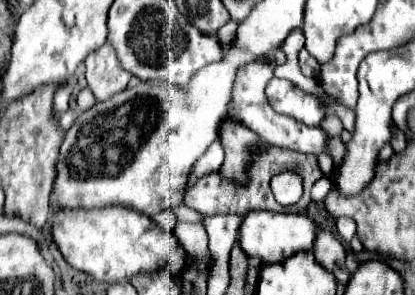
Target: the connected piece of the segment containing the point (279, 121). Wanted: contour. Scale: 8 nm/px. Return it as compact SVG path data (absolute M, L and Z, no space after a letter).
M250 63L250 65L244 65L244 67L238 69L236 81L234 81L234 87L232 87L232 101L228 105L228 115L234 121L244 123L248 129L252 129L268 145L286 147L286 149L292 149L292 151L298 151L298 153L314 153L314 155L324 151L328 135L320 127L308 127L308 125L300 123L292 117L276 113L268 105L264 89L266 89L268 81L272 79L272 69L274 69L274 65L260 65L260 63Z

